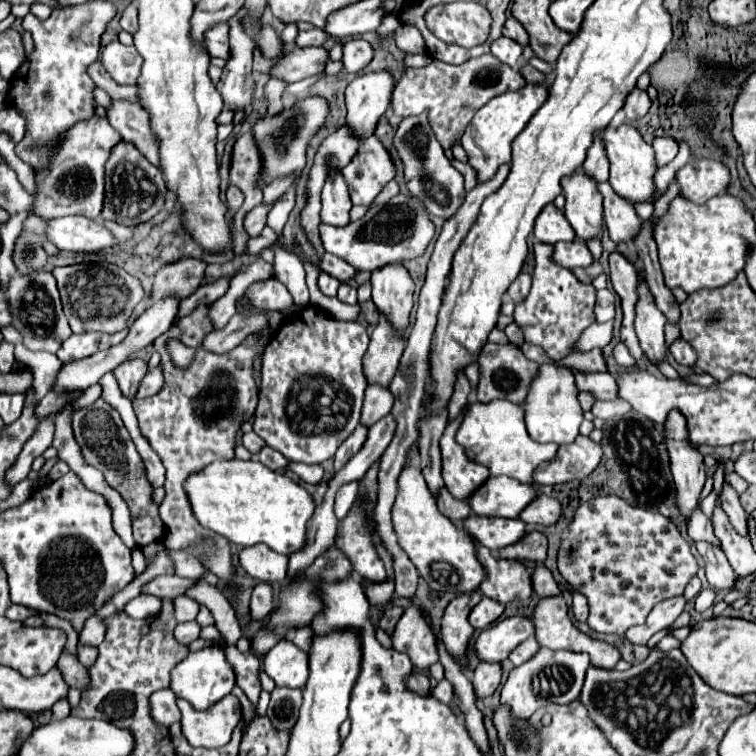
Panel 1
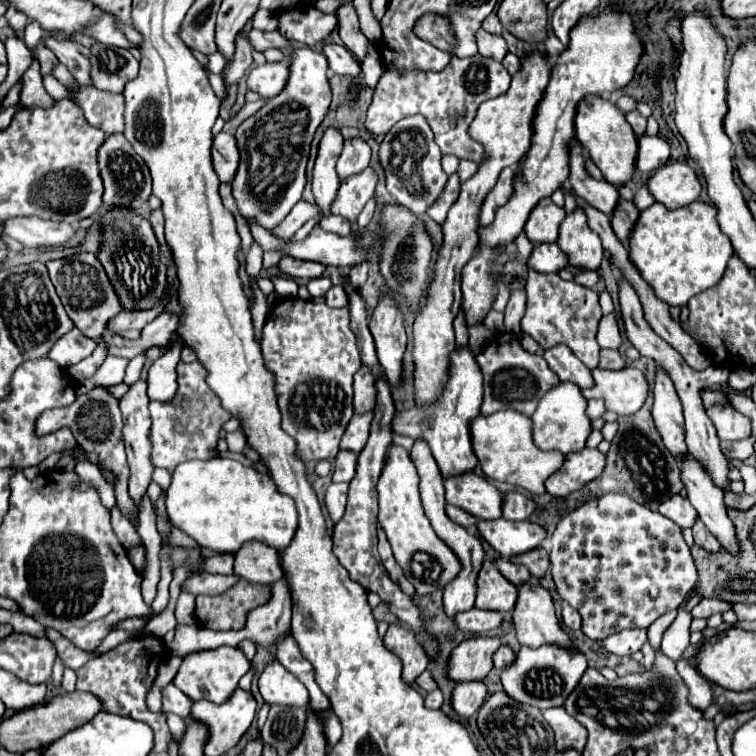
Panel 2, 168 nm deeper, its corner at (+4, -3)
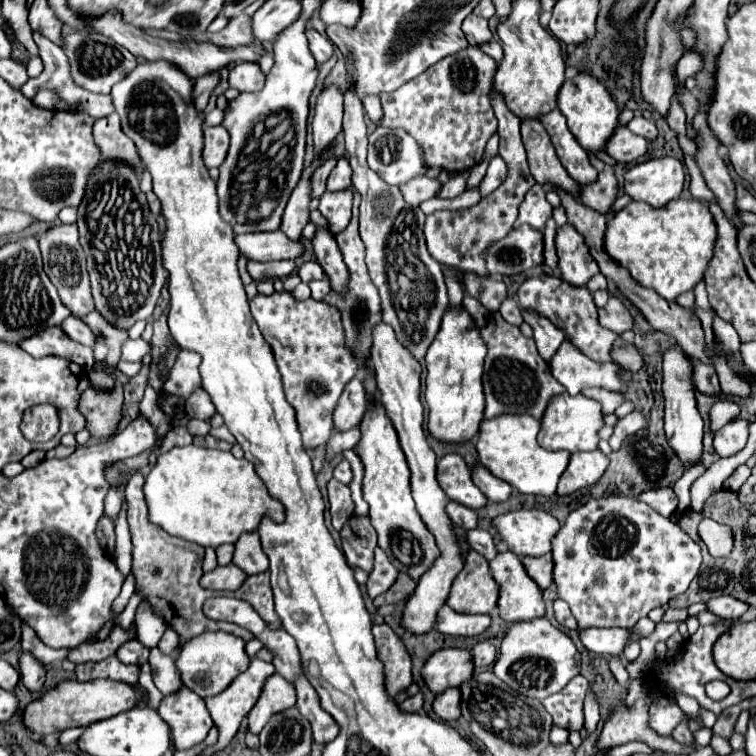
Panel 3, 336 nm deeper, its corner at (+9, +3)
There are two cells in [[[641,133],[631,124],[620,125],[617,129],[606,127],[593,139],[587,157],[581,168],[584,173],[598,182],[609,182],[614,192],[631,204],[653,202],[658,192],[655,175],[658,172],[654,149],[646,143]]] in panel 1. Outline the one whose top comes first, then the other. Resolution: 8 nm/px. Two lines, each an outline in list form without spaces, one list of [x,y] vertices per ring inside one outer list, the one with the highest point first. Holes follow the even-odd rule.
[[[631,124],[620,125],[617,129],[608,126],[599,136],[603,140],[610,163],[609,185],[614,192],[631,204],[653,202],[653,197],[658,192],[655,184],[658,164],[652,145],[646,143],[641,133]]]
[[[600,136],[593,139],[593,145],[588,148],[587,157],[581,168],[584,173],[598,182],[609,182],[610,163],[605,151],[605,145]]]

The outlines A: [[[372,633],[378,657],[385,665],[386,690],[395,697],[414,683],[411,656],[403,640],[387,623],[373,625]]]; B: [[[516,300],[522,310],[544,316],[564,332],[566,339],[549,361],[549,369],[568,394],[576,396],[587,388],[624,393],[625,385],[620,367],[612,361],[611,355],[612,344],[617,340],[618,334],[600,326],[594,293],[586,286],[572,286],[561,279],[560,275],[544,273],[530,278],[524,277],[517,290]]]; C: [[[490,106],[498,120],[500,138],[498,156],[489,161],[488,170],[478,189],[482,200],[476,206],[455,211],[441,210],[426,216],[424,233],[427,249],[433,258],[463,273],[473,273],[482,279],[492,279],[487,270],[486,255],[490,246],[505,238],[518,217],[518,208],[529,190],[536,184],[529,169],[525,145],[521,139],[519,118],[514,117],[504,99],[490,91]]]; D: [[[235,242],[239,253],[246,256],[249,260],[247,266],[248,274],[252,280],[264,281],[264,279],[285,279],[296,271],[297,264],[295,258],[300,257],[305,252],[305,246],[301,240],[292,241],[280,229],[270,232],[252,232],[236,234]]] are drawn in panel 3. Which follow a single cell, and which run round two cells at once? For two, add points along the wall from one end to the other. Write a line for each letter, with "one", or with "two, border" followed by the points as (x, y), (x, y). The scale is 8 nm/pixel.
A: one
B: two, border (565, 339), (594, 361), (611, 361)
C: two, border (498, 156), (506, 166), (505, 177), (492, 192), (482, 199)
D: two, border (294, 259), (271, 260), (249, 261)

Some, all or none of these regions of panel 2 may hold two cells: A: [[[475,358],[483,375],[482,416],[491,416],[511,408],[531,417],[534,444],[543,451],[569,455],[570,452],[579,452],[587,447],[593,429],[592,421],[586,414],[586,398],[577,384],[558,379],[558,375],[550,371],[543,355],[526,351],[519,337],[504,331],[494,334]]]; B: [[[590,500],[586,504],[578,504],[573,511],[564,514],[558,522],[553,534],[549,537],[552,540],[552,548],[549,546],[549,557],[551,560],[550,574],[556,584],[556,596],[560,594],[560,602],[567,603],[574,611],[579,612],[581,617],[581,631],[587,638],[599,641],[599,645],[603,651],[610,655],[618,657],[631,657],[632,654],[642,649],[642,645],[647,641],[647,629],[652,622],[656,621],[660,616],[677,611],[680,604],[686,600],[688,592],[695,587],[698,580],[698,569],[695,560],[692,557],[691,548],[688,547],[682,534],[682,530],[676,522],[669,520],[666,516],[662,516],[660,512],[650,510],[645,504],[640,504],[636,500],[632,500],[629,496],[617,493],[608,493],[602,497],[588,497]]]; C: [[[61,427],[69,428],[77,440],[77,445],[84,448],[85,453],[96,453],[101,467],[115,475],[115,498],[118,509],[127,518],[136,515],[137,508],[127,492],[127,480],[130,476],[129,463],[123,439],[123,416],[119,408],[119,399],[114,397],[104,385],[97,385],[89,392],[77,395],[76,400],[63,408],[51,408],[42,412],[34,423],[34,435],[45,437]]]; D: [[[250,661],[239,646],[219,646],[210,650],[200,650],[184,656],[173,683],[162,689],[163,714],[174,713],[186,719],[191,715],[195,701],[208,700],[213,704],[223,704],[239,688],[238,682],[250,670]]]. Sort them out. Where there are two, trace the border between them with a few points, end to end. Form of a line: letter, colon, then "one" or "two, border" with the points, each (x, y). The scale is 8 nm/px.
A: two, border (560, 380), (538, 402), (532, 416)
B: two, border (646, 629), (638, 627), (621, 629), (605, 636), (599, 641)
C: one
D: two, border (172, 683), (183, 692), (194, 701)

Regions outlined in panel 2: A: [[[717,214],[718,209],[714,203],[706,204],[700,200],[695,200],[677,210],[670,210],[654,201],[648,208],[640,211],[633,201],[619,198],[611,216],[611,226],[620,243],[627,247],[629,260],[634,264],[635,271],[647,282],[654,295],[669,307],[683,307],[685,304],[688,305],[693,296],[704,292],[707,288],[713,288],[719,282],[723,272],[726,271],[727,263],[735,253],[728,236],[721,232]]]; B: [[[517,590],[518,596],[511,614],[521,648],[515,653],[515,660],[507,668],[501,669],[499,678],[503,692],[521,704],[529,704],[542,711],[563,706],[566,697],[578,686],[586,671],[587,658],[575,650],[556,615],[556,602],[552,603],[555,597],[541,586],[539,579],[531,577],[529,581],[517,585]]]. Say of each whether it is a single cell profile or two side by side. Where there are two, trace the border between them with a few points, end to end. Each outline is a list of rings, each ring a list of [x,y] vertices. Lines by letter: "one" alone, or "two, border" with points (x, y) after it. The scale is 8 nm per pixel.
A: two, border (640, 211), (630, 228), (626, 245)
B: two, border (521, 645), (537, 647), (542, 643), (557, 643), (573, 648)

